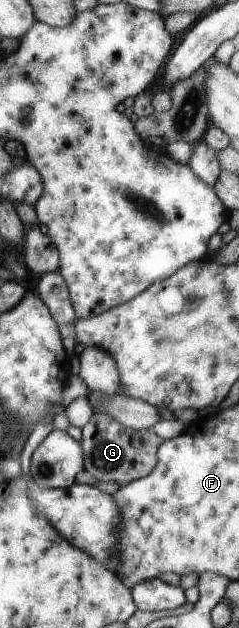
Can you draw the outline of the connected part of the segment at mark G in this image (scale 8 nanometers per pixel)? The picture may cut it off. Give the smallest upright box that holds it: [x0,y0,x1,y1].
[81,412,164,486]

